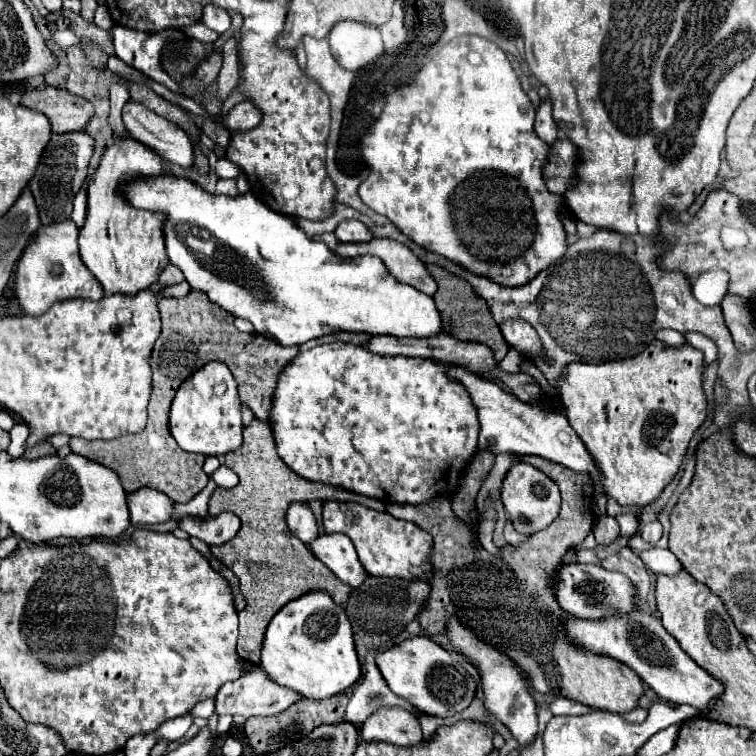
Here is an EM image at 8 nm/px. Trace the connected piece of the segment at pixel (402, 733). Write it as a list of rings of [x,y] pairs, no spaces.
[[[377,708],[361,726],[361,738],[367,742],[389,742],[395,746],[413,746],[423,740],[415,714],[405,708]]]

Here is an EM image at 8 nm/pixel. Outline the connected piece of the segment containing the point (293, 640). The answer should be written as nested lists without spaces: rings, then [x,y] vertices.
[[[309,592],[303,598],[285,604],[267,626],[261,660],[245,662],[243,674],[257,668],[263,670],[275,684],[311,700],[331,698],[347,690],[361,674],[347,614],[325,592]]]

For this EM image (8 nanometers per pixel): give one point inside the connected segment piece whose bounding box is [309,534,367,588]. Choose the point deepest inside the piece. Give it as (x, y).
(335, 551)

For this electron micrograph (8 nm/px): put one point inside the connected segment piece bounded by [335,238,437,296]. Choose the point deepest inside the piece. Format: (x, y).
(398, 259)

